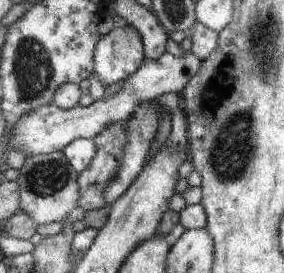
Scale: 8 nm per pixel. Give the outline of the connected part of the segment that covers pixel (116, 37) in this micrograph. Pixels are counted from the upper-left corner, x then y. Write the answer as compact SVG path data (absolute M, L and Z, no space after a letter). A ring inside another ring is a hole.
M119 18L113 29L106 35L100 35L99 42L94 50L94 65L92 72L95 73L103 86L121 82L129 78L144 61L144 44L141 40L141 35L137 29Z

